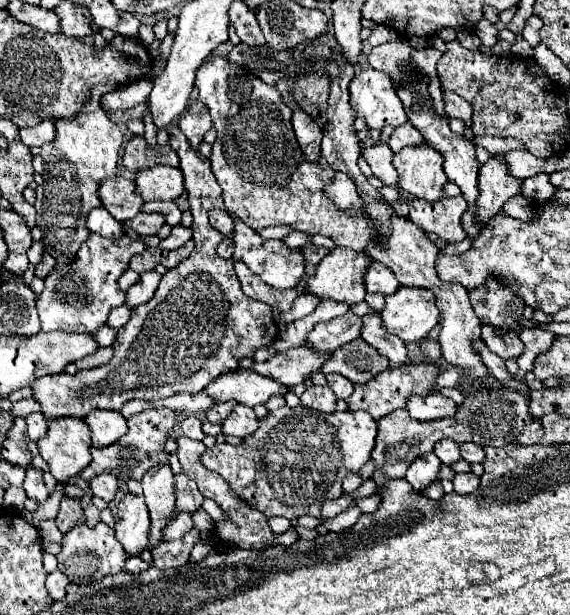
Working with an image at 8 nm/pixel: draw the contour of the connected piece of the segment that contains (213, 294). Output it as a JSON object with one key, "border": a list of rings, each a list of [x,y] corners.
{"border":[[[177,127],[171,131],[169,145],[181,159],[179,167],[185,175],[185,189],[193,213],[191,227],[195,249],[185,261],[163,275],[151,301],[131,309],[129,321],[115,335],[115,355],[107,365],[83,369],[75,375],[47,375],[33,383],[33,395],[41,403],[41,411],[47,419],[83,419],[91,409],[119,411],[121,405],[131,399],[153,401],[167,399],[177,393],[199,393],[223,371],[237,369],[239,359],[253,357],[259,347],[271,345],[279,337],[277,323],[273,321],[273,309],[261,301],[247,301],[233,263],[237,257],[245,257],[243,261],[247,267],[265,283],[275,289],[293,289],[303,277],[303,253],[287,247],[281,239],[267,241],[241,219],[235,219],[235,231],[229,235],[233,239],[235,253],[231,259],[219,257],[215,249],[225,235],[211,227],[207,213],[215,207],[223,209],[223,199],[221,187],[211,173],[209,159],[195,151]]]}

